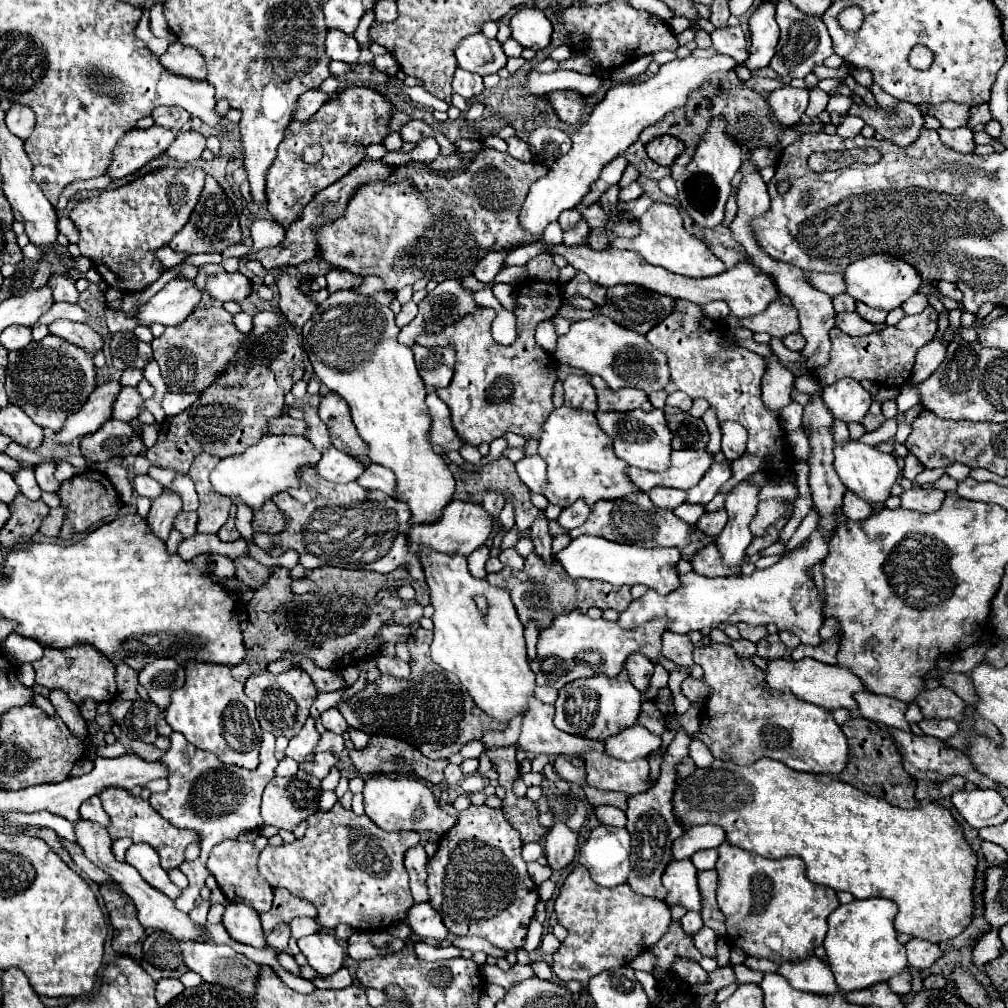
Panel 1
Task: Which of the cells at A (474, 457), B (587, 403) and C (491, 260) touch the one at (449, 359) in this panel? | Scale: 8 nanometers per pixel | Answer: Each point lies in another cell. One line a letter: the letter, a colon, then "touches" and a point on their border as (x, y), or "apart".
A: apart
B: apart
C: apart

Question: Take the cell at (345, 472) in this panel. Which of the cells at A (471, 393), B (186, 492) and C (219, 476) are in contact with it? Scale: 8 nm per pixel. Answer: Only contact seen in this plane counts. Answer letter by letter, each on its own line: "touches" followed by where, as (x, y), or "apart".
A: apart
B: apart
C: touches (320, 458)

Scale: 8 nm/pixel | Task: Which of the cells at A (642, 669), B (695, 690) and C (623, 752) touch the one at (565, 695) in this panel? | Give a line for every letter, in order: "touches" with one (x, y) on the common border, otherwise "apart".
A: touches (631, 681)
B: apart
C: touches (620, 731)

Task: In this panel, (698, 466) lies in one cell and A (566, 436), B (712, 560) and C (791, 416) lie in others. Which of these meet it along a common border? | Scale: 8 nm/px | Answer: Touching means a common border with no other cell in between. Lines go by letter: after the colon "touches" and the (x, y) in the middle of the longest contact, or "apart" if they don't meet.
A: touches (632, 481)
B: apart
C: apart

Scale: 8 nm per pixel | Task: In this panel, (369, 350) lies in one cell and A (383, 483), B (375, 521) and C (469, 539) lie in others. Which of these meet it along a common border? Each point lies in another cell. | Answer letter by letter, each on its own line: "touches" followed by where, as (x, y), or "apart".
A: touches (391, 471)
B: touches (407, 507)
C: touches (434, 521)

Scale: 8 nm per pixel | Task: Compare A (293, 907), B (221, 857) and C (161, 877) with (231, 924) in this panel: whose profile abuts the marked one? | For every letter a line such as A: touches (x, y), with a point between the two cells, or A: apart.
A: touches (261, 926)
B: touches (247, 905)
C: apart

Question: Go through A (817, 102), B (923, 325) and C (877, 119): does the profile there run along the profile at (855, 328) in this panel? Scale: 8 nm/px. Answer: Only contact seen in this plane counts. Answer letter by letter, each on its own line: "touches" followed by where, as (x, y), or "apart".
A: apart
B: touches (858, 335)
C: apart

